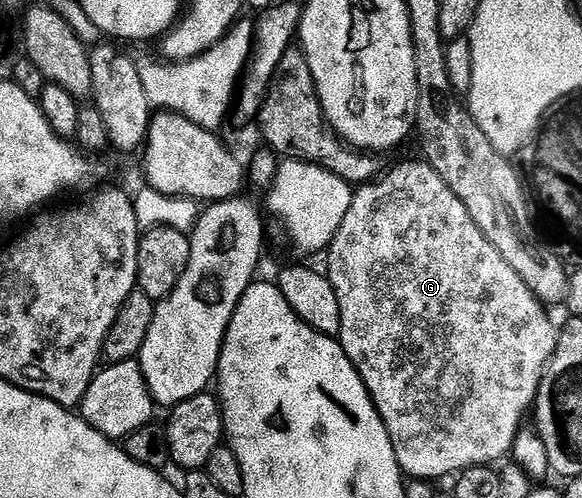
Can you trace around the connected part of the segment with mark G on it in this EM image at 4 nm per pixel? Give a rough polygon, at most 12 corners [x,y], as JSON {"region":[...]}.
{"region":[[435,163],[355,189],[340,345],[405,477],[507,457],[561,333]]}

